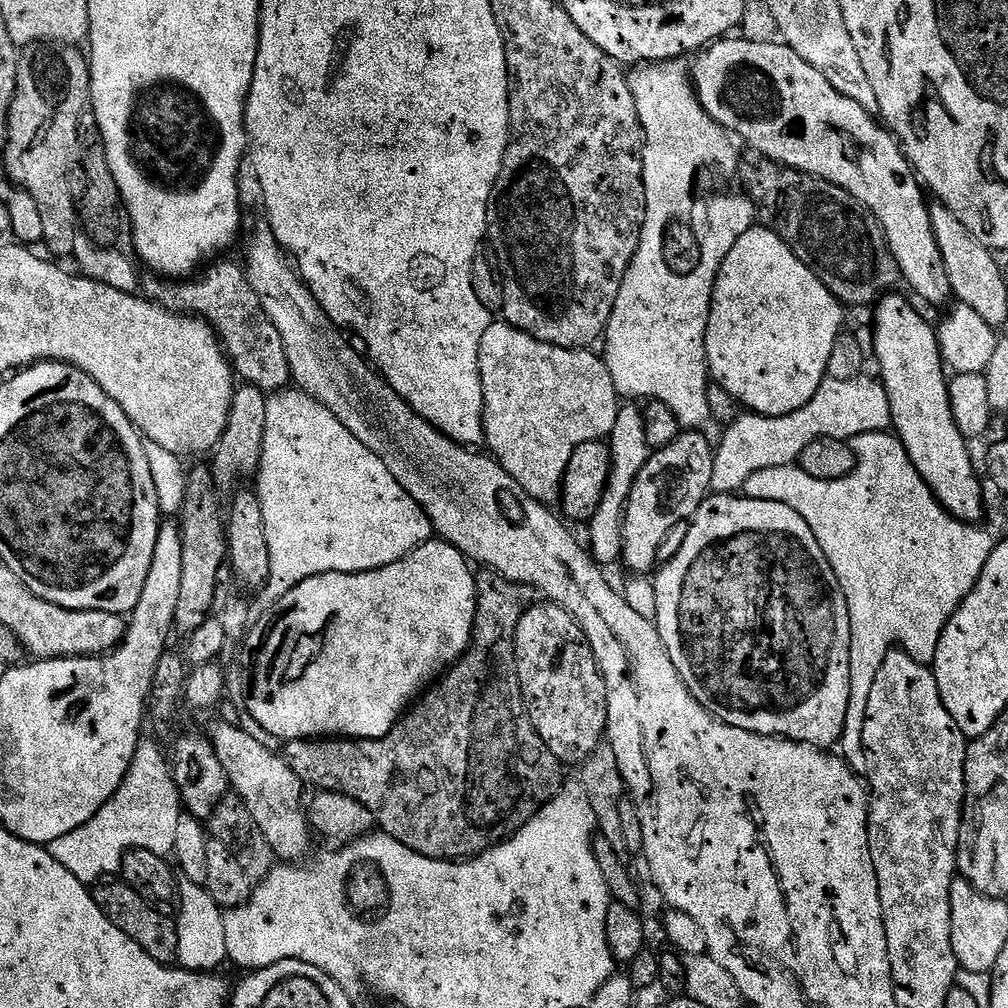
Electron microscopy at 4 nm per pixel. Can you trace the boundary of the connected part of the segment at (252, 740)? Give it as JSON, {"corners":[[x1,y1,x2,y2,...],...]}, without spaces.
{"corners":[[216,724,210,731,212,749,226,770,231,791,246,802,257,833,264,835,272,852,284,862,300,862,308,852,310,825,306,811,306,788,290,770,288,761,279,751,271,752,259,735,251,736,244,728,232,724]]}

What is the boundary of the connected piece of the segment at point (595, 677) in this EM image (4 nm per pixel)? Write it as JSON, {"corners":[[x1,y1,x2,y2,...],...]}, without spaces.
{"corners":[[536,602,526,610,526,614,522,614,516,631,516,673,520,679,524,703,528,706,528,718,542,742,550,746,561,765,583,764,605,739,608,730,608,699,590,642,576,619,562,606,551,602]]}

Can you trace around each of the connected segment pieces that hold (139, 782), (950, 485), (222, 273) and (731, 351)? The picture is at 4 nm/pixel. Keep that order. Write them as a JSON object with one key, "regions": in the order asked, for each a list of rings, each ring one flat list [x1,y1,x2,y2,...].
{"regions":[[[141,739,136,746,134,758,122,778,120,789,102,806,102,810,98,810,98,814,94,814,90,822,78,826,78,830,70,830,70,834,65,834,62,838,54,838,54,842,46,845,48,853,58,862,62,862,62,866,66,866,66,870,70,870,70,874,74,874,78,882,95,886,105,878,115,877,120,871,120,863,124,861,124,853,129,852,131,848,150,850,163,857,167,857,174,850,182,805,176,785,172,783,169,757,159,747,163,748,155,739]],[[888,294,875,305,876,324,871,325,876,355,874,363,880,367,879,383,883,384,890,398,890,414,895,435,906,446,906,454,910,454,910,462,918,470,918,474,930,486,942,507,958,520,980,522,984,516,984,488,976,477,976,468,972,465,972,456,968,453,969,441,958,430,954,422,954,410,950,406,948,393,949,377,944,376,946,365,940,355,940,337,937,329,928,325,928,320,904,296]],[[228,258,209,263,191,282,181,283,184,284,181,288,164,288,163,279,152,278,156,280,149,282,147,295,163,304,169,312,195,313,204,320,216,332,220,347,243,383,253,384,265,394,283,393,287,389,284,387,292,384,292,371,284,357,282,338,278,330,274,330,274,322,266,318,266,310,262,310,262,302,258,302,258,294,254,294,254,286,250,286,247,271,224,259]],[[763,226,749,228,738,242,734,242,734,250,726,254,716,275,706,326,706,358,711,379,734,397,737,404,757,416,785,416,802,410,828,375,834,342,842,335,843,311,835,294,816,277,814,270,797,258,778,234]]]}

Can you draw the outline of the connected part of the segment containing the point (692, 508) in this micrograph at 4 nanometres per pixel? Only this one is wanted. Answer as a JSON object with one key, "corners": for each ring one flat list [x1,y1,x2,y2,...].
{"corners":[[684,430,670,446,657,448,651,453,642,466,638,478,632,487,632,493,628,499,628,507,624,510,624,525,622,526,622,564,632,571,632,574,652,574,661,566,668,563,670,558,680,548,680,540,668,540,668,535,676,527,687,525,695,516,696,511,702,506,702,502,708,499,712,487,712,475,714,474,714,444,703,436,700,430]]}

